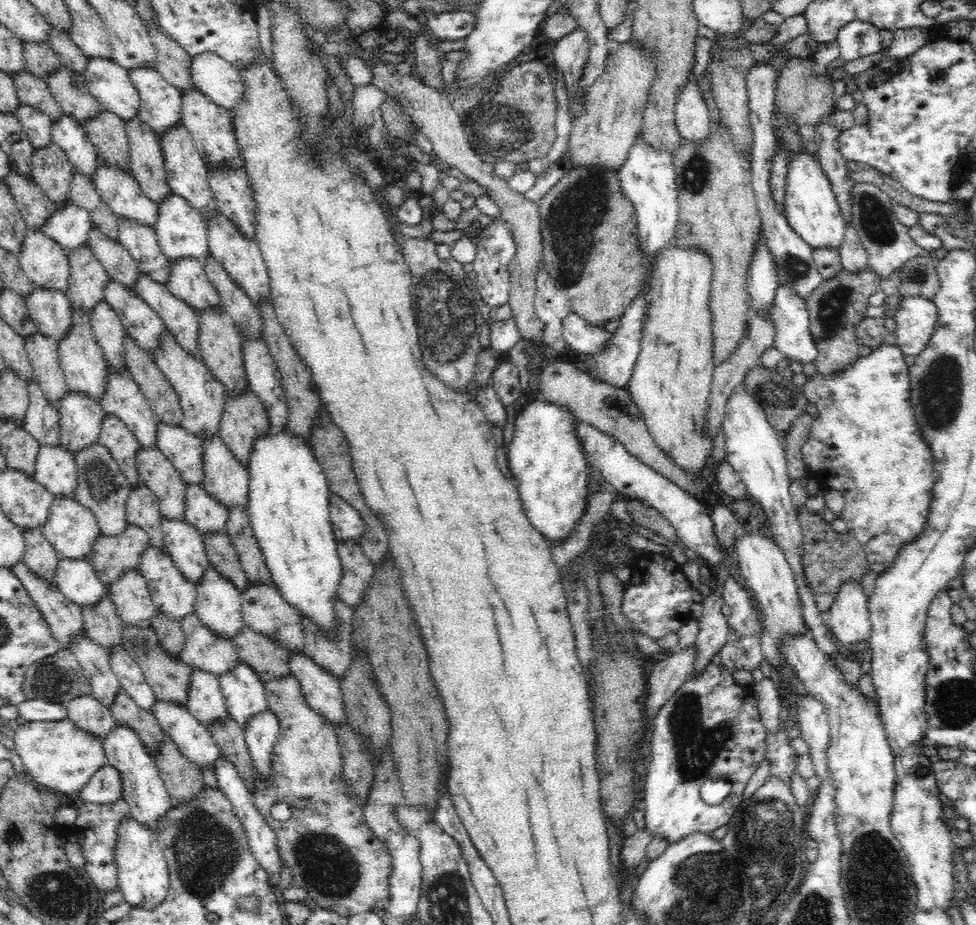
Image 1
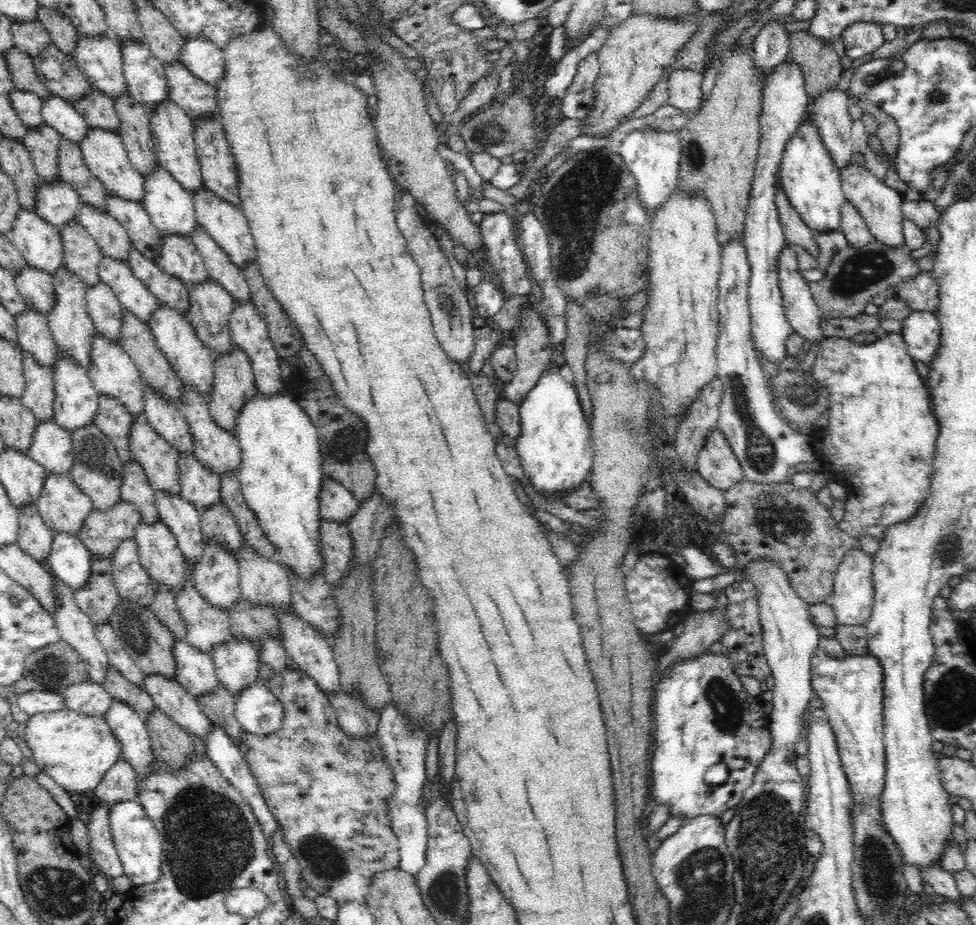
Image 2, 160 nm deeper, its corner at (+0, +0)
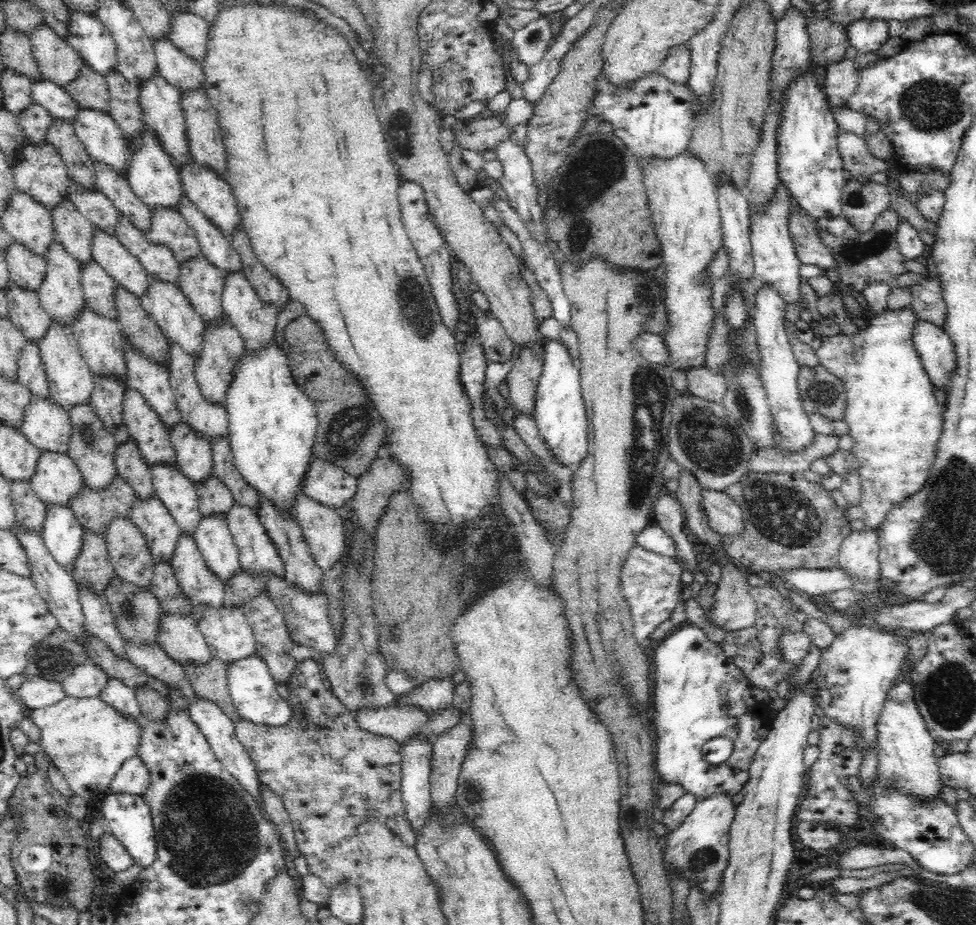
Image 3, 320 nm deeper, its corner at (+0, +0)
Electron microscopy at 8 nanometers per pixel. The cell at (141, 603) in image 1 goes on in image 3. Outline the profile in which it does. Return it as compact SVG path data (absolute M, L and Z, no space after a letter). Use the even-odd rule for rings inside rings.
M116 516L110 522L105 538L109 560L116 575L129 584L149 588L155 561L148 549L145 535L131 519Z

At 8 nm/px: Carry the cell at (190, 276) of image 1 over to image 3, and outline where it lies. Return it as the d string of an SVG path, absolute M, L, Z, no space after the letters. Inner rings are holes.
M158 207L151 210L152 218L145 237L156 245L166 245L178 262L202 255L192 227L176 209Z

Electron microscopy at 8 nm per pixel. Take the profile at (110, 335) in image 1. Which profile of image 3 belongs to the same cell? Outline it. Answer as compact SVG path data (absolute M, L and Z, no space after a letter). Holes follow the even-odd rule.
M93 258L80 267L81 285L87 305L99 317L106 320L117 320L115 305L116 281Z

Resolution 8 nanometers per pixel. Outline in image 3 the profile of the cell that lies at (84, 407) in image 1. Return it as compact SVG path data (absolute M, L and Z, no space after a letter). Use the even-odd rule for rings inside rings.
M53 321L48 332L44 334L44 338L40 338L37 343L41 350L43 369L48 379L49 398L56 401L68 412L76 405L88 403L95 379L90 367L86 365L80 354L78 340L76 340L71 328Z

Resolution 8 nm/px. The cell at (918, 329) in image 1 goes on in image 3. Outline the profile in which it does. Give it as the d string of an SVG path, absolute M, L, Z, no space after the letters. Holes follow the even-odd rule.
M919 320L912 341L931 383L946 391L948 378L956 370L956 349L950 335L930 322Z

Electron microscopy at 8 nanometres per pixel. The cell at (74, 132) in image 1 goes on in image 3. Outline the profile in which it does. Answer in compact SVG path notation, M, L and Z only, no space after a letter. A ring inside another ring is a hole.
M40 80L32 84L32 99L40 104L57 120L64 120L74 124L78 116L79 106L76 100L58 84L50 80Z

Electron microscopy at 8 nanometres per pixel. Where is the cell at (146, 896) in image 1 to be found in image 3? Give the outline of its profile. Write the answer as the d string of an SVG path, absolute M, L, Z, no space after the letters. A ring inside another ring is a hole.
M107 792L101 805L102 818L108 830L128 849L132 862L145 869L156 858L156 839L151 808L142 795Z

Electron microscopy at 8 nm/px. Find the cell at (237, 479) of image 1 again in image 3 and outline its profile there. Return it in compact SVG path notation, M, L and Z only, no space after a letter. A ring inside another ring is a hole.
M167 341L167 343L169 344L169 363L167 364L167 369L170 373L169 381L175 394L178 410L182 415L181 420L188 424L191 429L194 429L200 437L204 437L210 444L216 437L220 437L220 439L226 437L229 440L229 418L226 407L225 405L208 401L201 393L199 382L195 377L195 358L188 355L174 341Z

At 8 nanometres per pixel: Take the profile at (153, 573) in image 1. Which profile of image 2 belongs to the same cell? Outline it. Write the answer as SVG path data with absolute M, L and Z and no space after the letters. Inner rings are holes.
M140 522L134 541L137 542L140 563L152 577L153 584L168 586L173 594L178 594L186 582L187 564L178 549L174 534L164 522Z

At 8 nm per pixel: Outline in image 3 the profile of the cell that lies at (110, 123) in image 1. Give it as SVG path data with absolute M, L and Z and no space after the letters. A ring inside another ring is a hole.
M84 64L80 74L66 86L65 90L85 110L100 110L108 114L109 91L103 76Z

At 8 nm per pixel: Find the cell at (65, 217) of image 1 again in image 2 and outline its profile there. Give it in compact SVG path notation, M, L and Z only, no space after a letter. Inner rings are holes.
M64 180L54 184L40 181L40 188L34 196L35 211L49 225L61 228L71 220L77 219L80 206L80 196L72 186Z

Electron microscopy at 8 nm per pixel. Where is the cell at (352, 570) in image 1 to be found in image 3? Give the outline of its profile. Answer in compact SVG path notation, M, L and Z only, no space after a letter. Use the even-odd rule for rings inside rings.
M300 493L296 495L293 515L303 531L308 551L320 569L326 571L332 568L336 562L342 560L346 549L348 534L346 534L344 518L342 518L342 514L338 512L337 509L321 505L320 502L316 502L316 499L312 499L308 495Z

